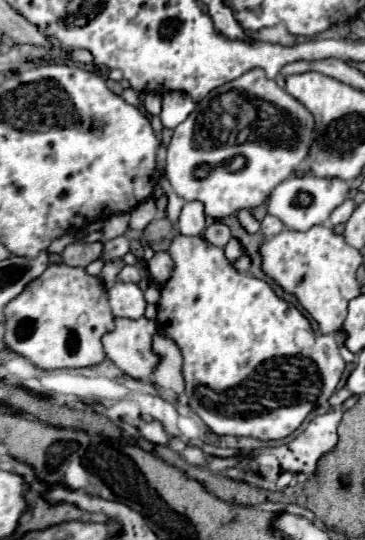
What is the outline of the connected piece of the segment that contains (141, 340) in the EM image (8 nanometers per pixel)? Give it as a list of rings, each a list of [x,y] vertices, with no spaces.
[[[116,318],[114,330],[102,336],[104,352],[124,374],[138,380],[148,380],[158,362],[158,356],[150,348],[154,334],[154,320]]]

